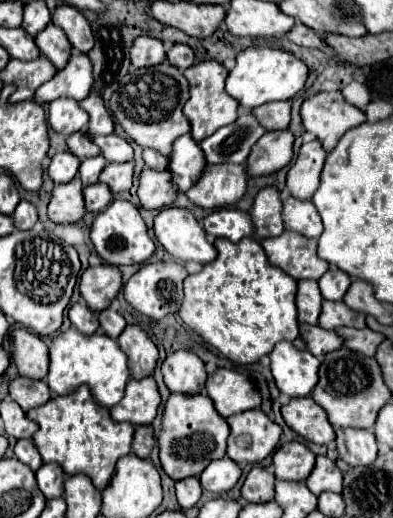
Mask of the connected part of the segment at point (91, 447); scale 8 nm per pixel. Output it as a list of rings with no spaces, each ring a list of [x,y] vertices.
[[[80,386],[68,396],[56,396],[44,406],[28,412],[40,428],[32,436],[42,462],[54,462],[62,466],[66,474],[86,474],[98,490],[104,490],[114,474],[118,458],[126,456],[132,446],[134,426],[130,422],[114,422],[108,408],[94,402],[88,386]]]

